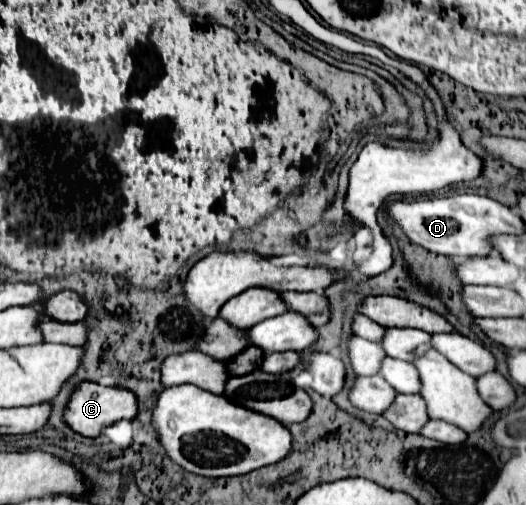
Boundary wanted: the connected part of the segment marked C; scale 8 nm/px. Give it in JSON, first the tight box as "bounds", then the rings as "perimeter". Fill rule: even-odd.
{"bounds":[65,382,137,436],"perimeter":[[[83,382],[69,400],[69,408],[65,410],[65,422],[79,432],[81,436],[99,436],[103,428],[119,422],[133,420],[137,416],[137,396],[127,388],[109,388],[93,382]]]}

